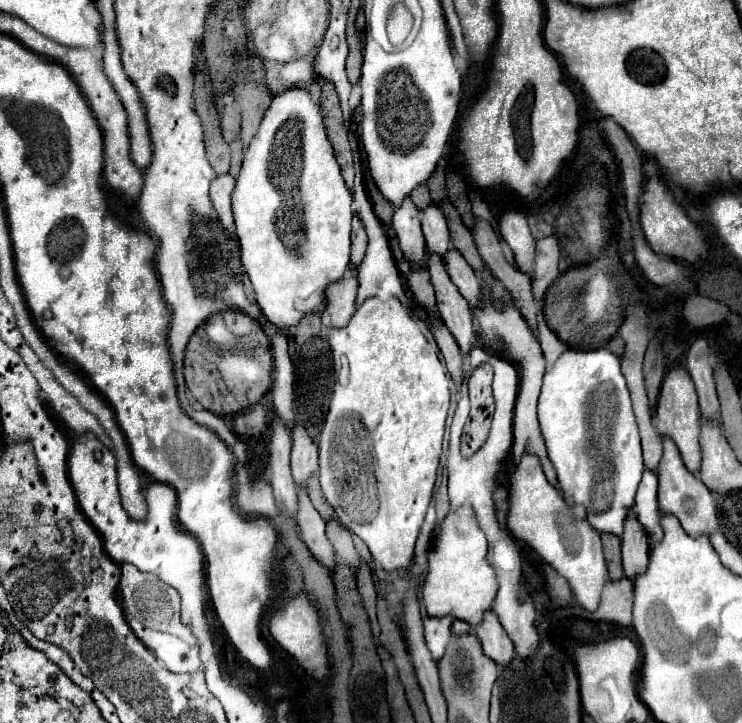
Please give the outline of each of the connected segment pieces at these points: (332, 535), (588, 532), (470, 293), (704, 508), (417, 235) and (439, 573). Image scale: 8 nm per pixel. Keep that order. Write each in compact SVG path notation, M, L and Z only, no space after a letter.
M329 519L325 533L327 533L327 539L333 545L337 561L343 561L343 563L347 563L351 567L355 567L355 565L361 563L361 557L355 551L353 541L351 541L351 531L347 527L343 527L337 519Z
M523 453L519 463L511 463L507 493L509 493L509 511L507 511L509 533L517 541L523 541L563 579L567 579L573 591L573 599L579 605L583 605L587 611L595 611L595 607L599 605L599 589L607 581L607 565L599 533L587 521L585 509L567 503L561 489L547 481L539 457L531 453Z
M453 245L449 247L445 261L447 261L445 267L447 267L451 281L457 285L457 289L469 301L469 305L477 307L479 305L479 279L477 279L475 271L469 267L469 263L461 255L461 251L457 251Z
M663 437L663 457L657 467L657 479L659 479L659 491L657 491L659 509L663 513L671 513L671 515L679 517L681 527L689 535L709 535L711 531L715 531L719 527L713 493L701 483L701 479L697 475L687 471L685 463L679 455L679 449L675 447L675 443L671 443L671 439L665 439L665 437Z
M405 197L399 207L393 209L391 227L397 233L399 247L405 259L415 263L425 263L425 239L421 231L421 211L413 205L411 197Z
M461 507L459 511L449 511L447 519L441 523L433 549L429 553L429 569L423 585L423 603L429 615L435 617L459 617L471 625L479 625L483 611L493 607L497 581L495 573L485 561L487 541L477 527L471 507Z

